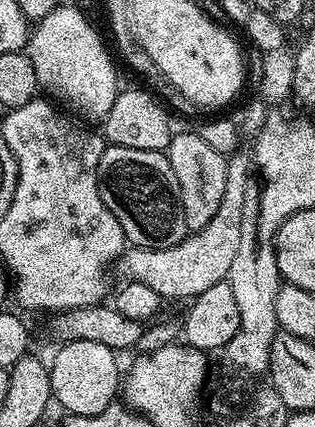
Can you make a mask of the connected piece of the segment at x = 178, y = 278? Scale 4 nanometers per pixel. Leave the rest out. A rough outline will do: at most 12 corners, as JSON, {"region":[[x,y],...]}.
{"region":[[250,155],[226,160],[216,217],[168,249],[131,246],[123,280],[166,301],[226,282],[240,246]]}

